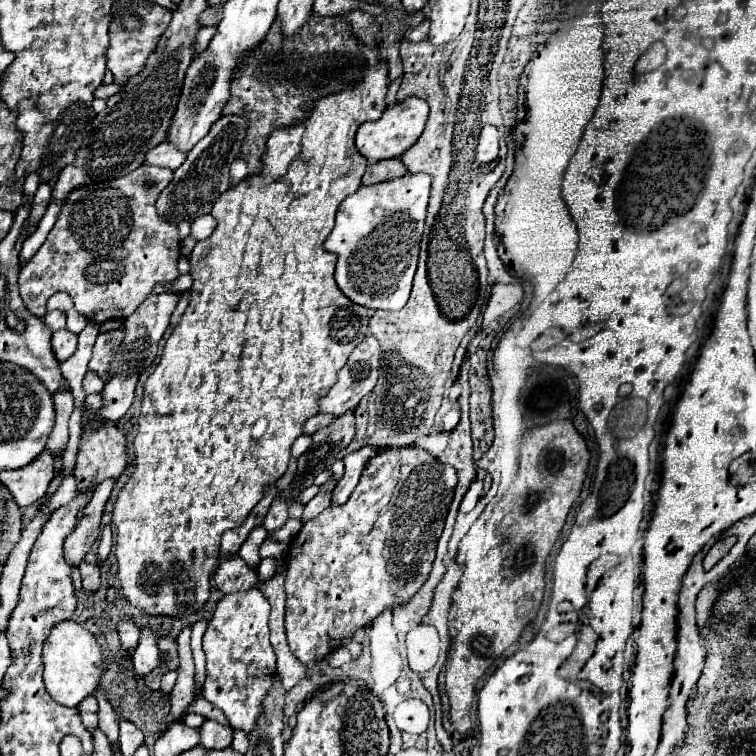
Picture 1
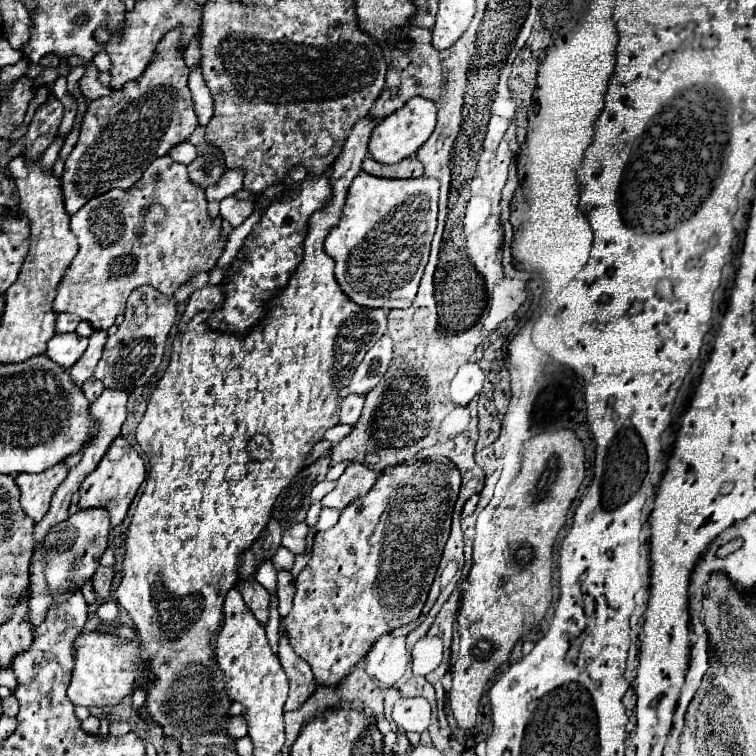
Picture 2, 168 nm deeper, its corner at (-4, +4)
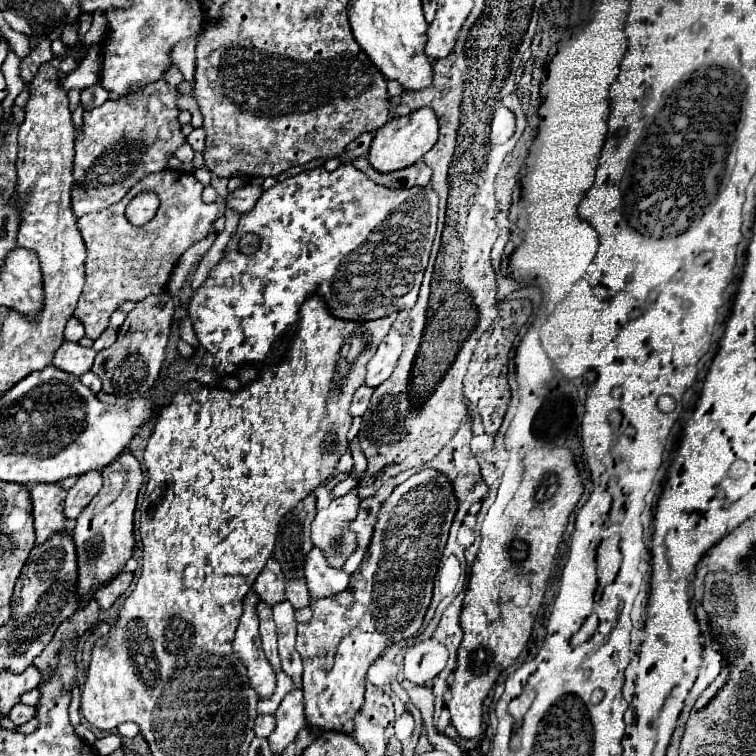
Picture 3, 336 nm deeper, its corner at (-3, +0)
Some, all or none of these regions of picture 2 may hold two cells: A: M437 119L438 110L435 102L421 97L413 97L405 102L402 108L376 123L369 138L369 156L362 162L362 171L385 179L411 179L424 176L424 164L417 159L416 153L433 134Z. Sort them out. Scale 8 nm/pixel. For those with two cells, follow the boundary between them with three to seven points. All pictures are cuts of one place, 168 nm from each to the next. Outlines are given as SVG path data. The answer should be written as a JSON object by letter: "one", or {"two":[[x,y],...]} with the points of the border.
{"A":{"two":[[415,155],[411,154],[392,164],[384,164],[369,156]]}}

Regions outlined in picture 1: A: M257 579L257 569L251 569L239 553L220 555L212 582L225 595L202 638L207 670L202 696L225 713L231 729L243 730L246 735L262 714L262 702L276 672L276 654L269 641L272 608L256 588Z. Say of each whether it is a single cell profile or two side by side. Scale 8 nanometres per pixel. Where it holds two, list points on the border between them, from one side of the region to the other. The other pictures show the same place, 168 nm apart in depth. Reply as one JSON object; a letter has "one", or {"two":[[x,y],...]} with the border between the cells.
{"A":{"two":[[255,587],[234,590],[225,595]]}}

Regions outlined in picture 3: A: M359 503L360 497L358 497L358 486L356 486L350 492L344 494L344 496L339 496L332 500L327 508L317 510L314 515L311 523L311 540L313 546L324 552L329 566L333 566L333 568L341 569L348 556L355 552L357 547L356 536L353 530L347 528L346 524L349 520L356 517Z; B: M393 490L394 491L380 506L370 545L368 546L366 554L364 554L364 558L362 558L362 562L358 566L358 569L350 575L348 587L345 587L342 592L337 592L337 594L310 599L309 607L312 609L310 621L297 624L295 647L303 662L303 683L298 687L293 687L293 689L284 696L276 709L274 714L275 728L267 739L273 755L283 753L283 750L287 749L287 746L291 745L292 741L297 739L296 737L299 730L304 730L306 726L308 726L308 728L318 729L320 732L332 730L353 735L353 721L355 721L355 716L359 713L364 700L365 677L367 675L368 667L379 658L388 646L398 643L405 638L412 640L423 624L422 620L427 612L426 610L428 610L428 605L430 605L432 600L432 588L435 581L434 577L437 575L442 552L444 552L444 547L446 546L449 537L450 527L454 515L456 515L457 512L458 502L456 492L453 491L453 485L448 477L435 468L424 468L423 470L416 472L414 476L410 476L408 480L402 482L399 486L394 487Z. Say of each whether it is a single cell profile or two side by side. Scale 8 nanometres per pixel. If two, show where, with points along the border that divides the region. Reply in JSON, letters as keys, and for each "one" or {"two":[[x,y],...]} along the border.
{"A":"one","B":{"two":[[302,684],[304,714],[307,725]]}}

